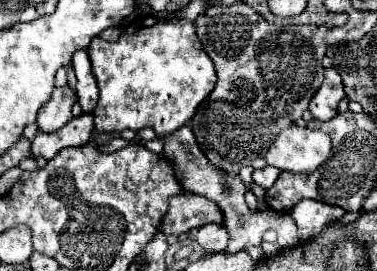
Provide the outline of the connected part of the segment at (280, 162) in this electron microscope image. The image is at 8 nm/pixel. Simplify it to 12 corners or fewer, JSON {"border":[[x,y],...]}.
{"border":[[283,129],[265,161],[311,173],[331,155],[323,131]]}

